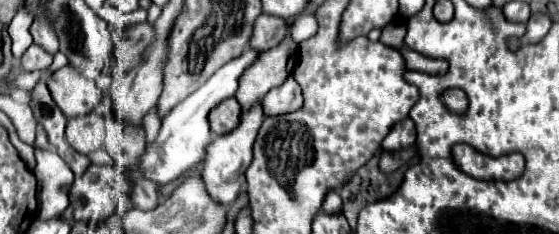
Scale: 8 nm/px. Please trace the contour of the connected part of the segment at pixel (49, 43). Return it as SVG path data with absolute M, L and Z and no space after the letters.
M34 19L32 27L30 27L30 33L34 37L34 45L42 47L50 55L56 55L58 39L54 39L54 31L50 31L50 27L46 27L46 23L42 23L42 19Z

